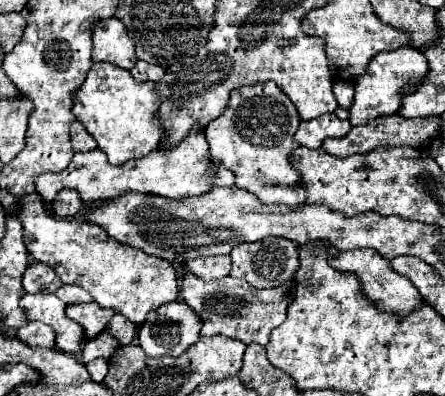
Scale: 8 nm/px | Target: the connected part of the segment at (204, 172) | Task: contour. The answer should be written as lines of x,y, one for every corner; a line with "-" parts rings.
195,126
191,134
183,138
183,142
169,148
157,148
145,158
129,160
121,166
109,164
107,156
99,148
91,152
77,152
63,172
39,176
37,194
43,198
43,202
51,202
61,188
77,190
83,202
109,200
121,196
123,192
143,192
143,194
155,194
167,198
185,198
185,196
199,196
209,192
213,188
213,180
215,180
215,170
209,168
209,146
205,140
205,130

